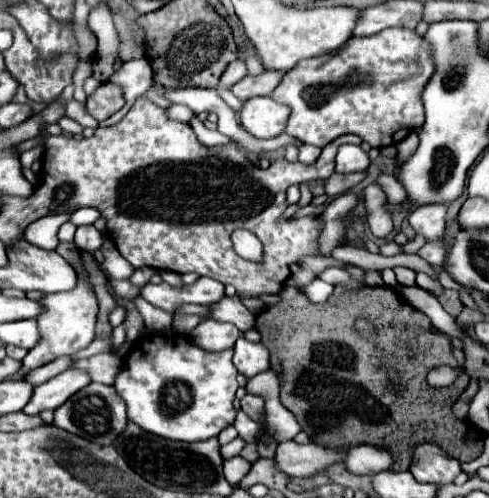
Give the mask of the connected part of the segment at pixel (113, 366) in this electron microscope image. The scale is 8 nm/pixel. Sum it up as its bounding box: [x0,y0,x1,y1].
[69,353,121,385]

